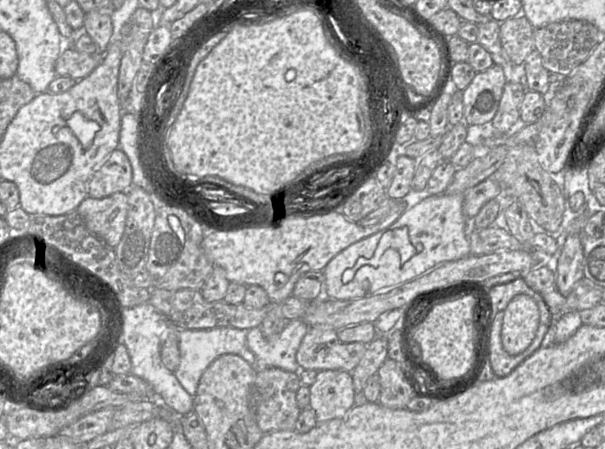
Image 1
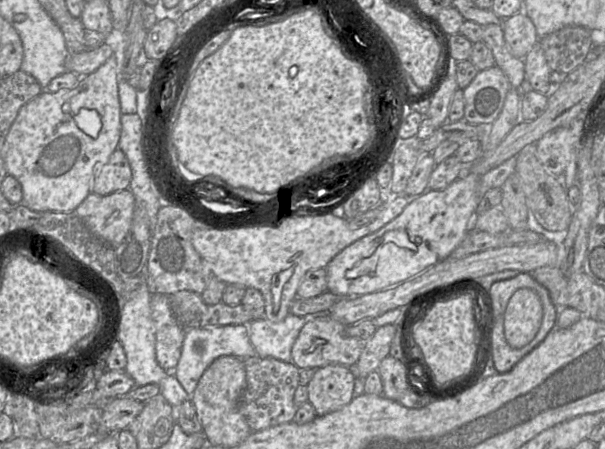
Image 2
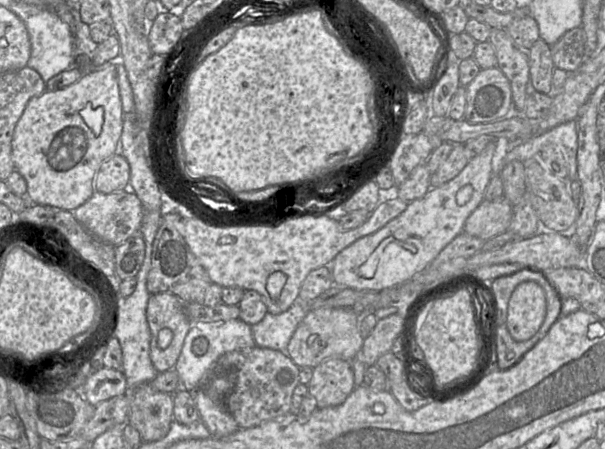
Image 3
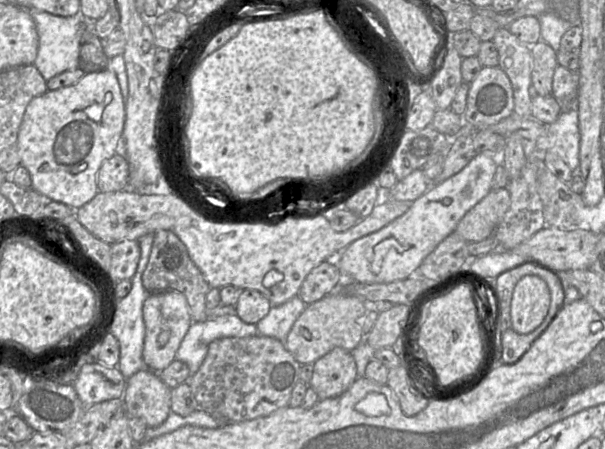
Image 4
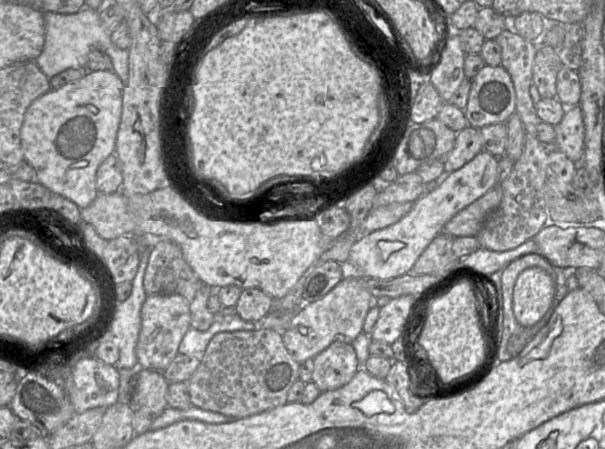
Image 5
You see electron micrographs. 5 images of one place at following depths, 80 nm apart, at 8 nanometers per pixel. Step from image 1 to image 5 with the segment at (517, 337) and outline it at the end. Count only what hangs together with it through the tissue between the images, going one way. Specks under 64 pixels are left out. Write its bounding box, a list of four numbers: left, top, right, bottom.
[513,269,555,327]

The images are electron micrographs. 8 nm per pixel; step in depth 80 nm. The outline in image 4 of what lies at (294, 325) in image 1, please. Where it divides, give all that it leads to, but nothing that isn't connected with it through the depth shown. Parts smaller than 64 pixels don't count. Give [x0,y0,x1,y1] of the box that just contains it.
[256,295,306,344]

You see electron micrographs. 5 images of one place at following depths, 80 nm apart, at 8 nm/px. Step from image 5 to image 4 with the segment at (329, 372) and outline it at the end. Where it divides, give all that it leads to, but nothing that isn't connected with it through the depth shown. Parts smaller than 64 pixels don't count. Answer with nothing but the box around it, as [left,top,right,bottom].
[309,347,358,400]

